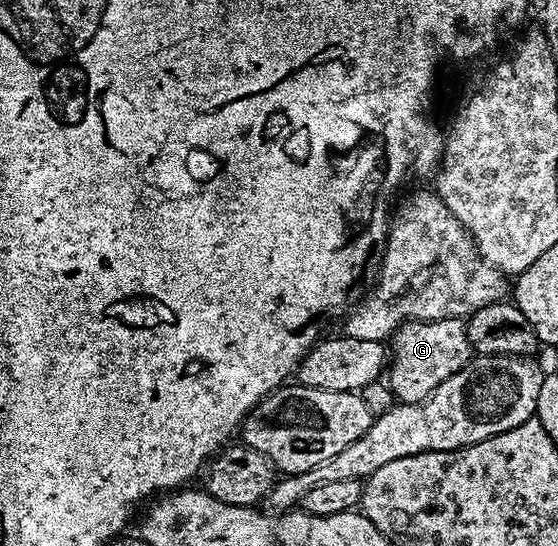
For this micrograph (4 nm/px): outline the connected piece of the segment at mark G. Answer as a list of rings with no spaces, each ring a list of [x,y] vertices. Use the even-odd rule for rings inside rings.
[[[463,319],[405,322],[392,335],[392,349],[388,354],[388,385],[399,403],[422,402],[436,392],[436,388],[440,388],[448,376],[456,376],[460,368],[467,366],[471,357]]]

